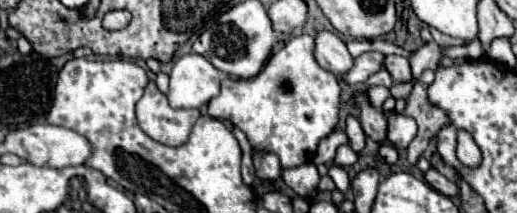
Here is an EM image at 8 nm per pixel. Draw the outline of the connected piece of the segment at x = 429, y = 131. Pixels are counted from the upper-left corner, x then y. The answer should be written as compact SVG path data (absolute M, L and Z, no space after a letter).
M412 89L404 113L414 117L418 123L418 135L408 145L408 161L410 165L414 165L418 157L424 153L424 149L428 147L430 139L448 123L448 117L444 115L442 109L428 103L426 89Z

